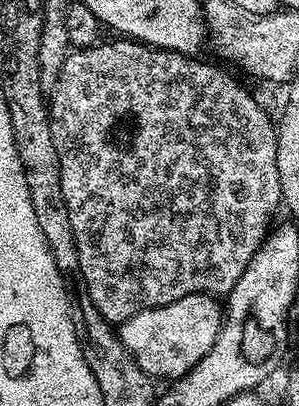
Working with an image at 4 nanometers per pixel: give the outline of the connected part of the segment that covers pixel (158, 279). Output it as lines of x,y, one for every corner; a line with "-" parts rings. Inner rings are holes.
141,41
118,42
122,43
103,42
93,47
71,50
63,63
63,71
57,83
57,90
62,91
62,99
56,93
48,101
52,141
56,145
56,157
60,157
60,185
68,205
68,221
72,221
72,233
76,237
82,280
90,286
90,296
96,309
100,309
103,317
115,325
125,323
144,309
180,301
180,297
203,293
223,297
229,291
233,292
240,277
246,272
248,261
252,261
256,249
266,238
274,210
282,203
280,169
276,169
278,133
275,120
266,116
265,109
254,100
253,93
240,80
233,79
222,67
201,63
201,58
193,55
166,51
-
129,115
134,122
134,132
130,135
130,144
121,147
114,140
114,130

